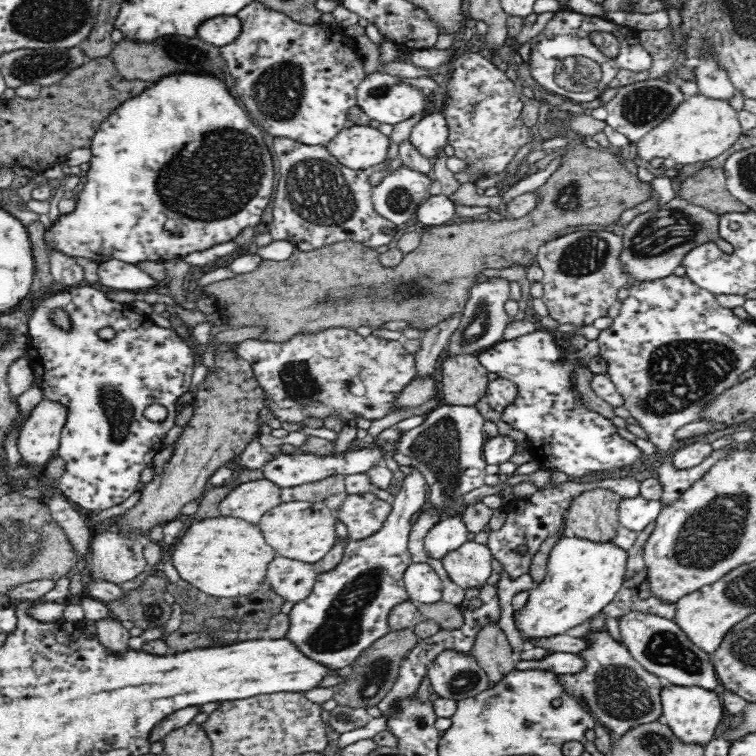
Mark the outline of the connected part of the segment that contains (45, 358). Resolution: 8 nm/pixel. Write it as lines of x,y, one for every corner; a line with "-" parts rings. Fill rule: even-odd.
86,283
43,300
27,322
27,328
27,363
39,382
43,400
48,399
67,410
57,451
57,456
66,461
67,468
53,487
84,512
100,512
122,504
137,490
140,473
163,450
162,439
175,425
174,418
179,411
175,402
190,391
194,364
200,360
205,348
200,346
197,354
192,352
174,329
158,326
130,304
108,300
104,293
-
56,307
64,307
71,314
73,326
70,333
62,333
48,319
48,313
-
104,328
112,328
114,338
100,338
99,332
-
154,404
167,410
167,416
161,422
149,420
144,415
146,408

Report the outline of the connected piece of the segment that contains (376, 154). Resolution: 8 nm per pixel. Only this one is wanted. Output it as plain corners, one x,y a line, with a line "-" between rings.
357,126
343,128
325,144
328,152
340,164
354,170
365,170
382,162
387,156
390,137
377,128

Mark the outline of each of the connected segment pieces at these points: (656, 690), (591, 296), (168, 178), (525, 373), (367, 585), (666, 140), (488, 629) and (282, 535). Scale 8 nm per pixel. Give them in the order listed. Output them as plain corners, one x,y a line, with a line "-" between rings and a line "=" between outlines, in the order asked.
607,629
587,631
581,638
587,644
586,649
577,654
583,661
582,670
557,676
557,683
564,694
582,704
595,718
597,725
620,736
633,726
658,719
662,714
659,694
664,681
646,670
623,641
614,639
=
575,231
543,244
537,252
536,261
544,274
542,300
549,315
562,324
575,326
592,325
600,317
608,316
608,308
616,302
618,290
624,284
634,284
634,280
621,272
618,255
622,248
622,239
614,232
=
210,73
163,75
148,90
115,108
91,139
93,157
74,210
60,214
44,233
46,252
50,255
55,250
64,256
97,263
110,259
132,265
164,262
232,240
246,226
261,222
264,208
271,205
270,194
274,188
272,157
264,141
264,131
258,132
259,128
248,119
240,101
228,92
224,80
=
538,327
538,330
513,340
502,340
476,356
478,363
488,373
497,374
499,378
508,379
518,386
519,396
516,403
502,412
501,419
516,430
522,430
527,438
531,438
531,443
526,449
538,467
548,472
566,473
570,480
598,470
630,467
642,457
640,450
633,442
628,442
617,435
617,427
606,417
582,407
581,397
576,388
576,377
573,374
573,361
566,362
566,353
568,351
564,352
558,346
550,332
=
414,469
406,471
406,478
400,484
398,494
392,498
391,513
384,521
382,528
372,536
355,541
350,540
346,545
340,562
330,570
316,575
311,591
300,602
296,602
287,614
289,618
288,630
283,638
289,640
304,656
325,666
330,675
344,666
351,665
365,648
374,641
386,636
390,632
389,612
399,603
409,601
409,595
403,581
404,571
413,562
408,548
411,531
412,516
419,514
426,504
426,481
=
697,93
686,96
672,114
636,141
637,154
647,162
652,158
672,158
681,167
715,159
728,150
742,135
738,111
730,101
=
498,621
484,623
479,628
470,653
478,661
478,666
486,671
492,684
502,680
517,661
=
282,502
266,512
259,527
276,555
313,564
322,560
337,536
336,521
323,502

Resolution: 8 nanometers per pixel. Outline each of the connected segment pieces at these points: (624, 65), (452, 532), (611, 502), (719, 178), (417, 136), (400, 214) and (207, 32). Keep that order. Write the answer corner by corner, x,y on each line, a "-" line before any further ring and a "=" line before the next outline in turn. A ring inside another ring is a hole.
558,11
541,32
530,39
530,76
545,90
576,102
598,99
620,70
642,72
651,67
651,54
640,44
639,30
604,20
601,16
588,16
576,11
-
592,30
610,32
619,41
619,53
610,58
600,53
586,36
=
450,515
440,519
426,535
424,546
428,555
441,558
468,541
469,530
462,521
462,515
=
594,485
572,499
563,522
576,536
592,541
612,541
620,526
620,499
621,496
610,488
=
705,166
695,173
688,175
682,182
678,182
675,190
675,197
677,199
685,200
692,206
701,206
708,212
723,215
729,212
744,212
747,206
740,202
735,196
730,194
725,183
725,172
722,166
716,167
=
440,105
431,112
428,112
427,116
424,116
408,133
410,141
426,157
441,154
440,148
443,149
446,144
449,144
449,136
448,122
441,111
=
396,163
386,171
382,181
372,187
371,197
374,208
380,216
391,220
397,226
404,226
417,211
420,203
431,197
428,188
432,182
428,175
408,165
=
236,15
208,18
208,20
204,20
204,24
198,25
198,30
195,30
202,40
220,47
230,44
237,38
240,31
241,24

